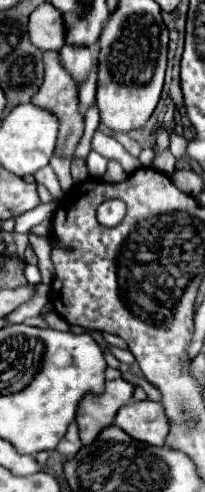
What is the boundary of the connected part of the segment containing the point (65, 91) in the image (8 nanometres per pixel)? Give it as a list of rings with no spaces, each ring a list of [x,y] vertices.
[[[46,52],[44,54],[44,82],[40,86],[40,90],[32,96],[32,104],[52,112],[58,118],[60,130],[58,130],[58,140],[56,140],[56,154],[60,158],[72,158],[74,150],[82,138],[84,132],[84,116],[78,108],[78,88],[74,84],[74,80],[70,78],[70,74],[62,68],[58,52]]]

